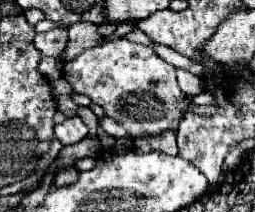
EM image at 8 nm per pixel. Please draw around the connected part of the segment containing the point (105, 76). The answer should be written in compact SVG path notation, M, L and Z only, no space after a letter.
M114 39L114 41L108 41L104 45L98 45L94 49L84 51L74 61L64 63L62 77L72 85L72 89L76 93L90 97L92 103L100 105L104 109L106 117L112 117L118 125L122 125L128 131L128 139L132 139L132 141L154 137L154 133L148 131L150 125L154 123L152 119L158 119L158 137L160 137L164 131L172 131L180 123L180 119L188 111L192 111L192 101L182 93L182 89L176 83L174 65L160 59L152 47L138 45L138 43L132 43L128 39Z

